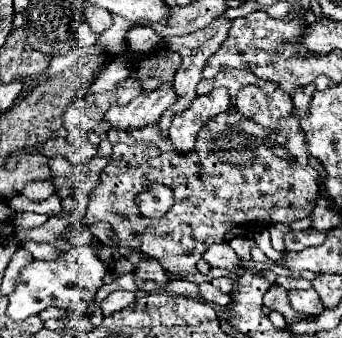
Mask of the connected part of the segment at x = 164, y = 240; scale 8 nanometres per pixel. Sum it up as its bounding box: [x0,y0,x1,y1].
[81,85,319,275]

